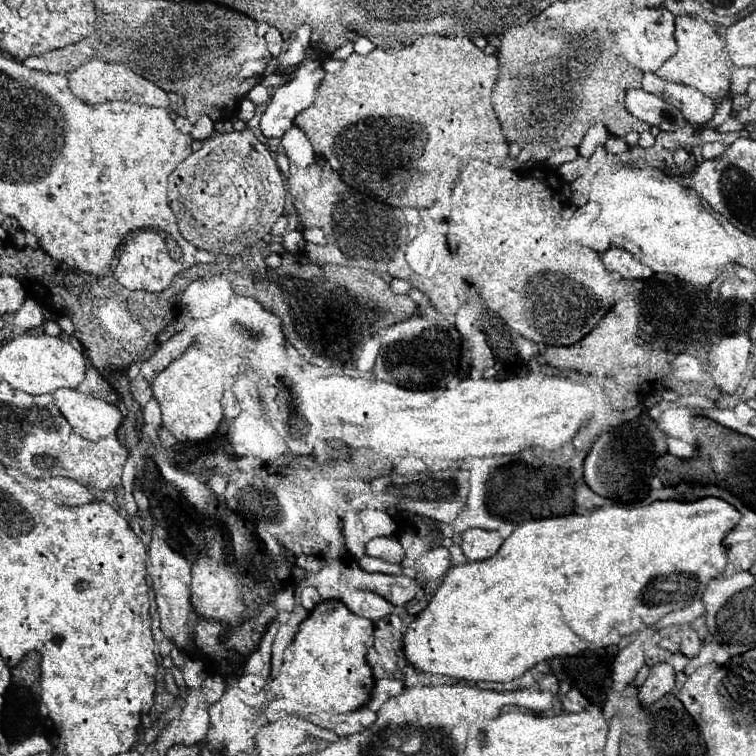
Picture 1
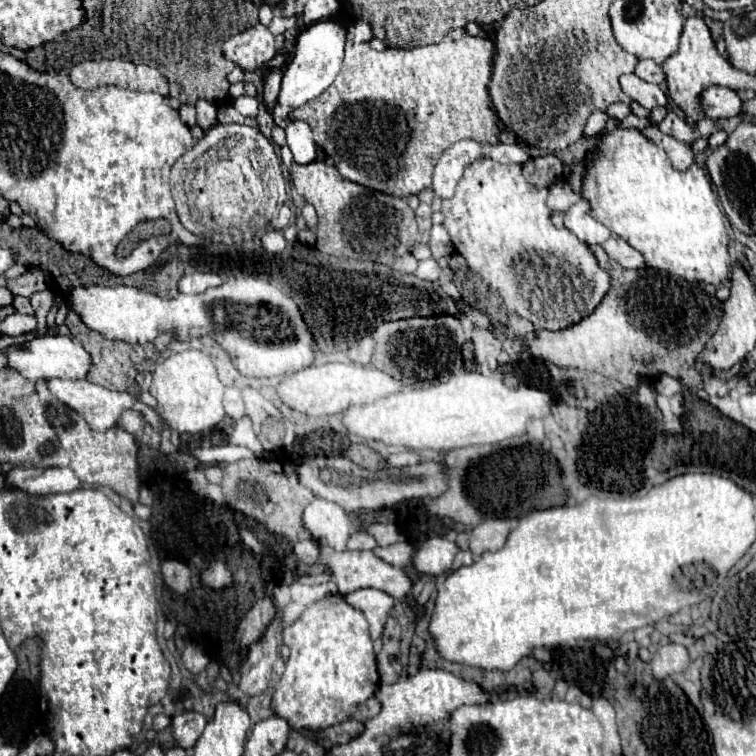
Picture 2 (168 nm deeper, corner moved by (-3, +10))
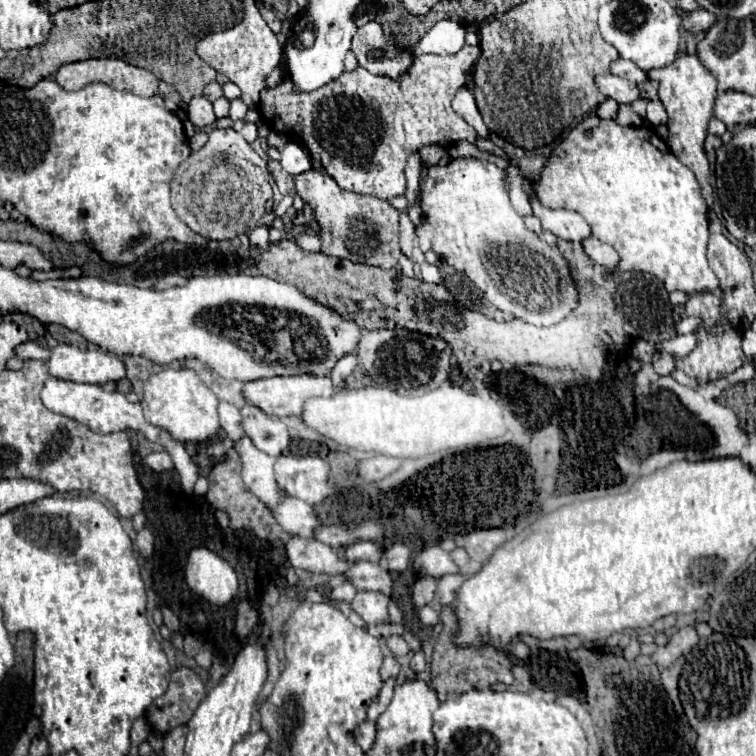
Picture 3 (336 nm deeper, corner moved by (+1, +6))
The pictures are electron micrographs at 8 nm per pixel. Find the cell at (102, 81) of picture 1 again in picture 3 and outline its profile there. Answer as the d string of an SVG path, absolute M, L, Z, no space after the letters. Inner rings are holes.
M90 58L64 64L56 72L56 82L64 90L80 90L92 82L104 82L116 90L130 90L146 98L158 94L158 78L150 70L130 66L120 58Z

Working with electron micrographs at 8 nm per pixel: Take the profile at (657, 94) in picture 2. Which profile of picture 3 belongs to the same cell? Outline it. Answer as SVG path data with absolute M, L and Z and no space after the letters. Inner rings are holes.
M604 74L604 76L596 76L594 78L596 82L596 88L608 96L608 98L614 98L618 104L624 104L624 102L634 102L636 98L640 98L640 92L638 92L638 86L620 78L620 76L614 76L614 74Z

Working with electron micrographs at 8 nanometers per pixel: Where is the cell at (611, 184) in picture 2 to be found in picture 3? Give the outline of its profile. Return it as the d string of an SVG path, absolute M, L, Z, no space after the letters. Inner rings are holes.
M590 114L578 126L574 126L564 140L552 150L546 158L546 164L540 172L540 178L532 182L534 194L546 208L564 208L578 212L588 226L592 228L592 236L610 244L618 254L620 262L612 270L612 274L640 270L654 274L666 290L682 290L692 296L692 302L684 304L686 316L700 318L702 324L696 326L698 344L696 348L676 360L676 368L684 370L698 384L708 384L718 378L732 374L746 360L742 352L742 332L732 326L720 334L712 334L710 330L724 322L724 312L720 306L720 298L712 294L718 288L718 278L706 262L706 244L708 244L708 206L700 194L700 186L690 168L686 168L668 148L668 144L656 134L654 128L648 126L620 126L616 120L604 120L596 114Z

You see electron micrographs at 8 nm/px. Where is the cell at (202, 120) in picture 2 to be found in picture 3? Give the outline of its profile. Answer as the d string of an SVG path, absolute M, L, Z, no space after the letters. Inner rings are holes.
M204 96L192 98L190 104L188 104L188 118L198 128L204 128L204 126L216 122L216 116L214 116L214 110L212 110L212 102L208 102Z

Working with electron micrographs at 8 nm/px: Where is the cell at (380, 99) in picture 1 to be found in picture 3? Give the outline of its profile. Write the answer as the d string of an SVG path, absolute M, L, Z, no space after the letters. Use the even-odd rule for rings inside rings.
M464 46L454 56L422 54L414 60L410 70L400 80L374 76L362 66L358 66L352 72L342 72L336 80L324 84L316 92L296 92L292 80L286 78L278 86L264 88L264 92L260 92L258 112L272 130L282 132L284 126L286 132L292 132L302 140L302 144L310 154L314 148L314 154L320 156L322 166L338 182L342 190L390 200L406 192L404 166L406 166L406 158L412 152L430 144L440 144L444 148L450 148L452 144L456 144L456 140L476 142L476 130L452 110L450 102L456 90L470 80L470 72L478 56L480 56L478 46Z

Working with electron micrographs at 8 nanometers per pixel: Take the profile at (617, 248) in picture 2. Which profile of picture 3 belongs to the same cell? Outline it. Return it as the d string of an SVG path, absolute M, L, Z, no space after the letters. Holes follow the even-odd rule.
M590 236L590 238L586 238L584 242L582 242L582 246L584 246L584 252L596 262L596 264L600 264L600 266L604 266L604 268L614 268L616 264L618 264L618 260L620 260L620 256L618 256L618 252L610 246L610 244L604 244L604 242L600 242L598 238L594 238L594 236Z

